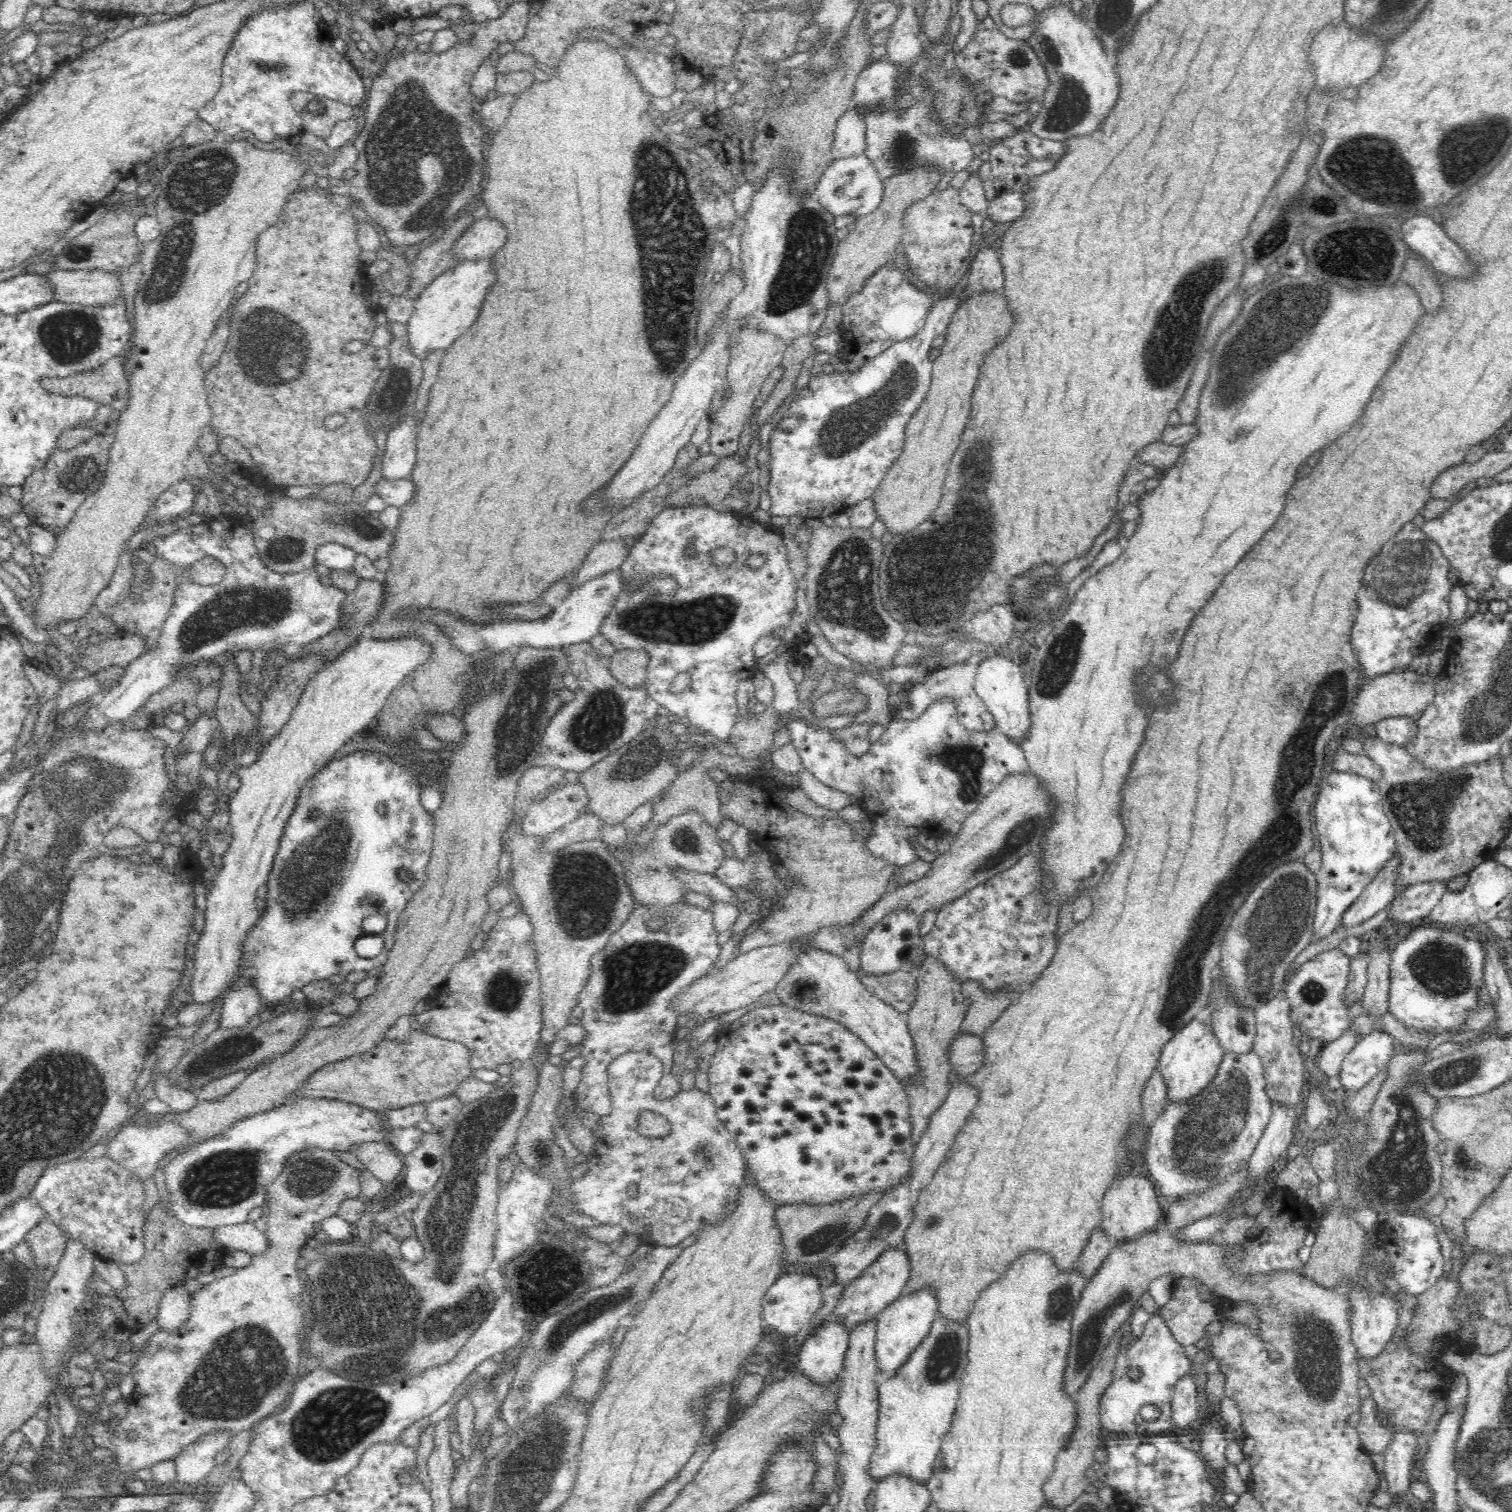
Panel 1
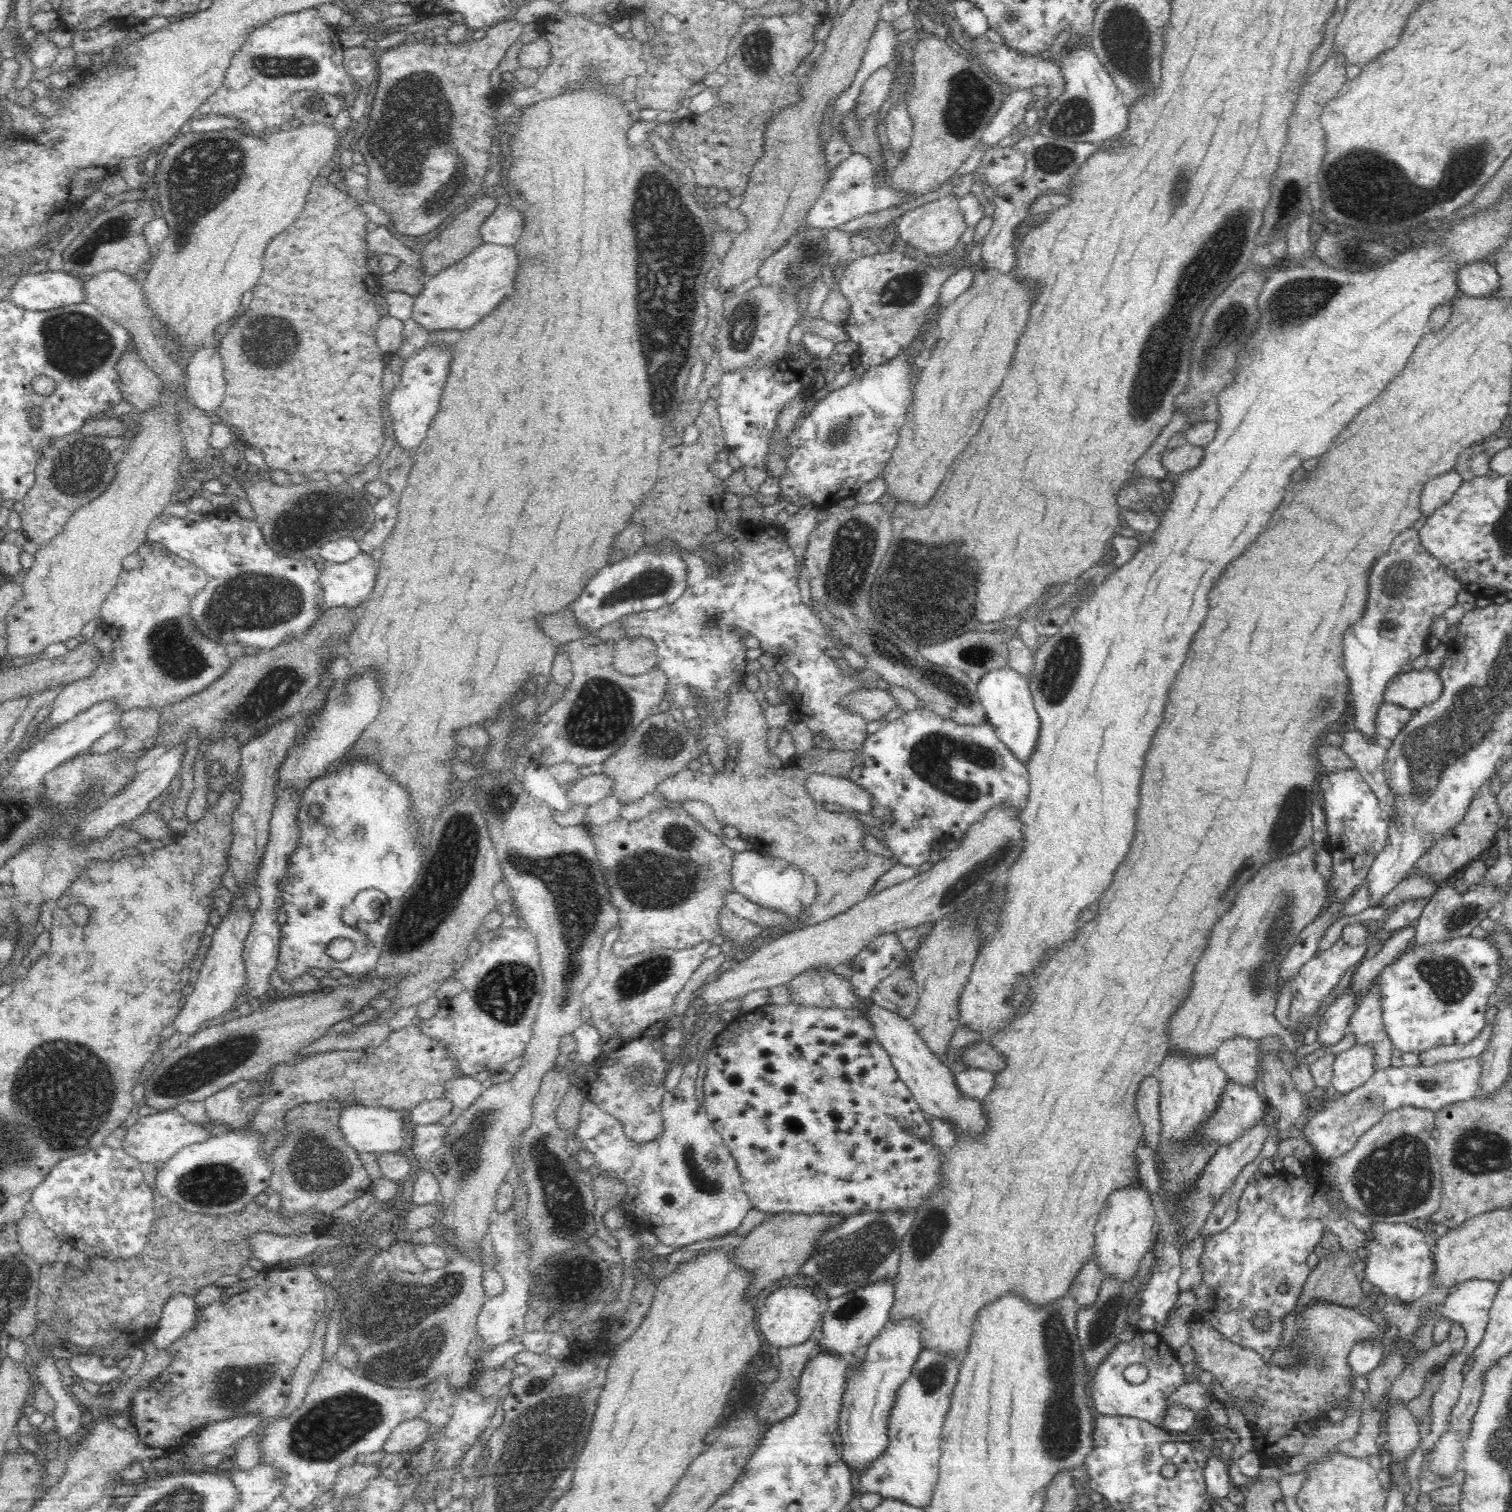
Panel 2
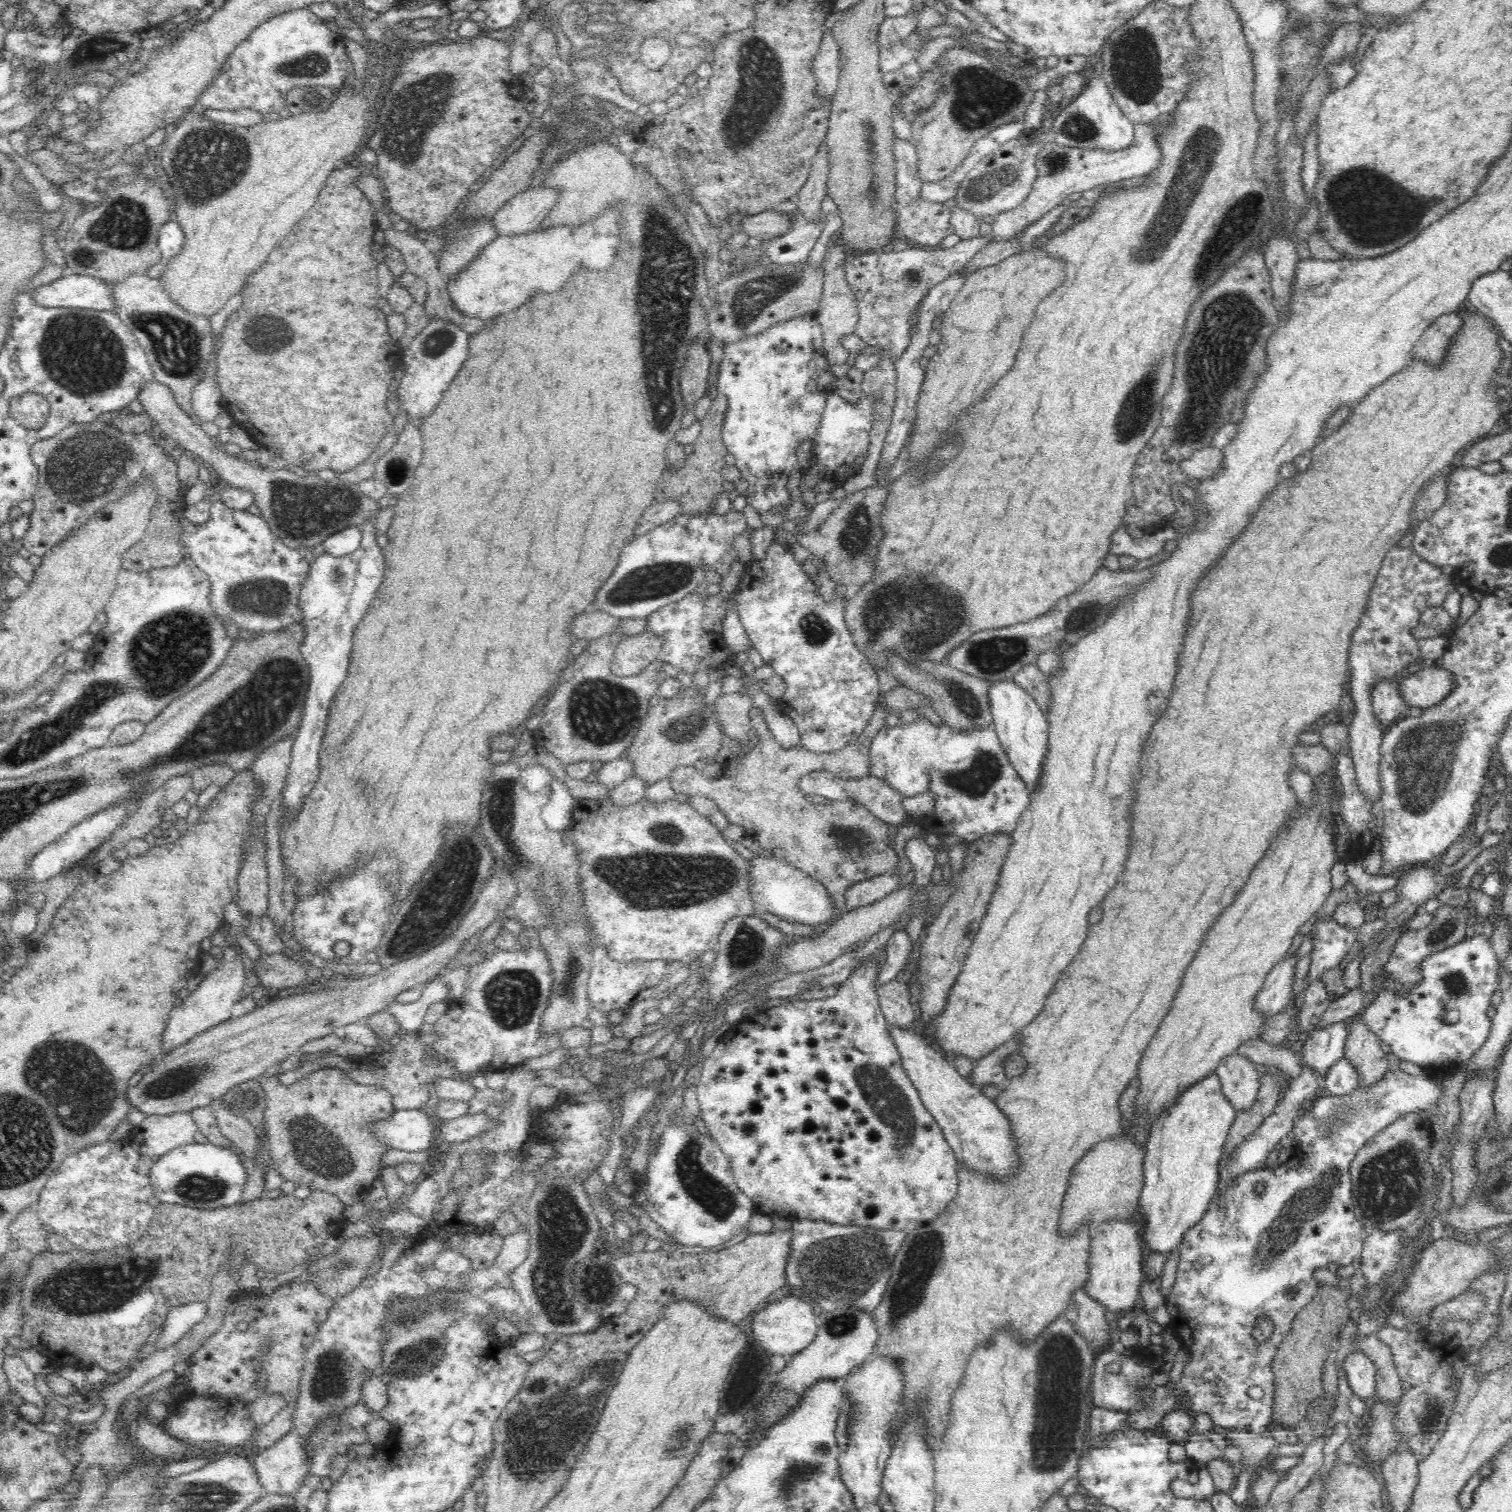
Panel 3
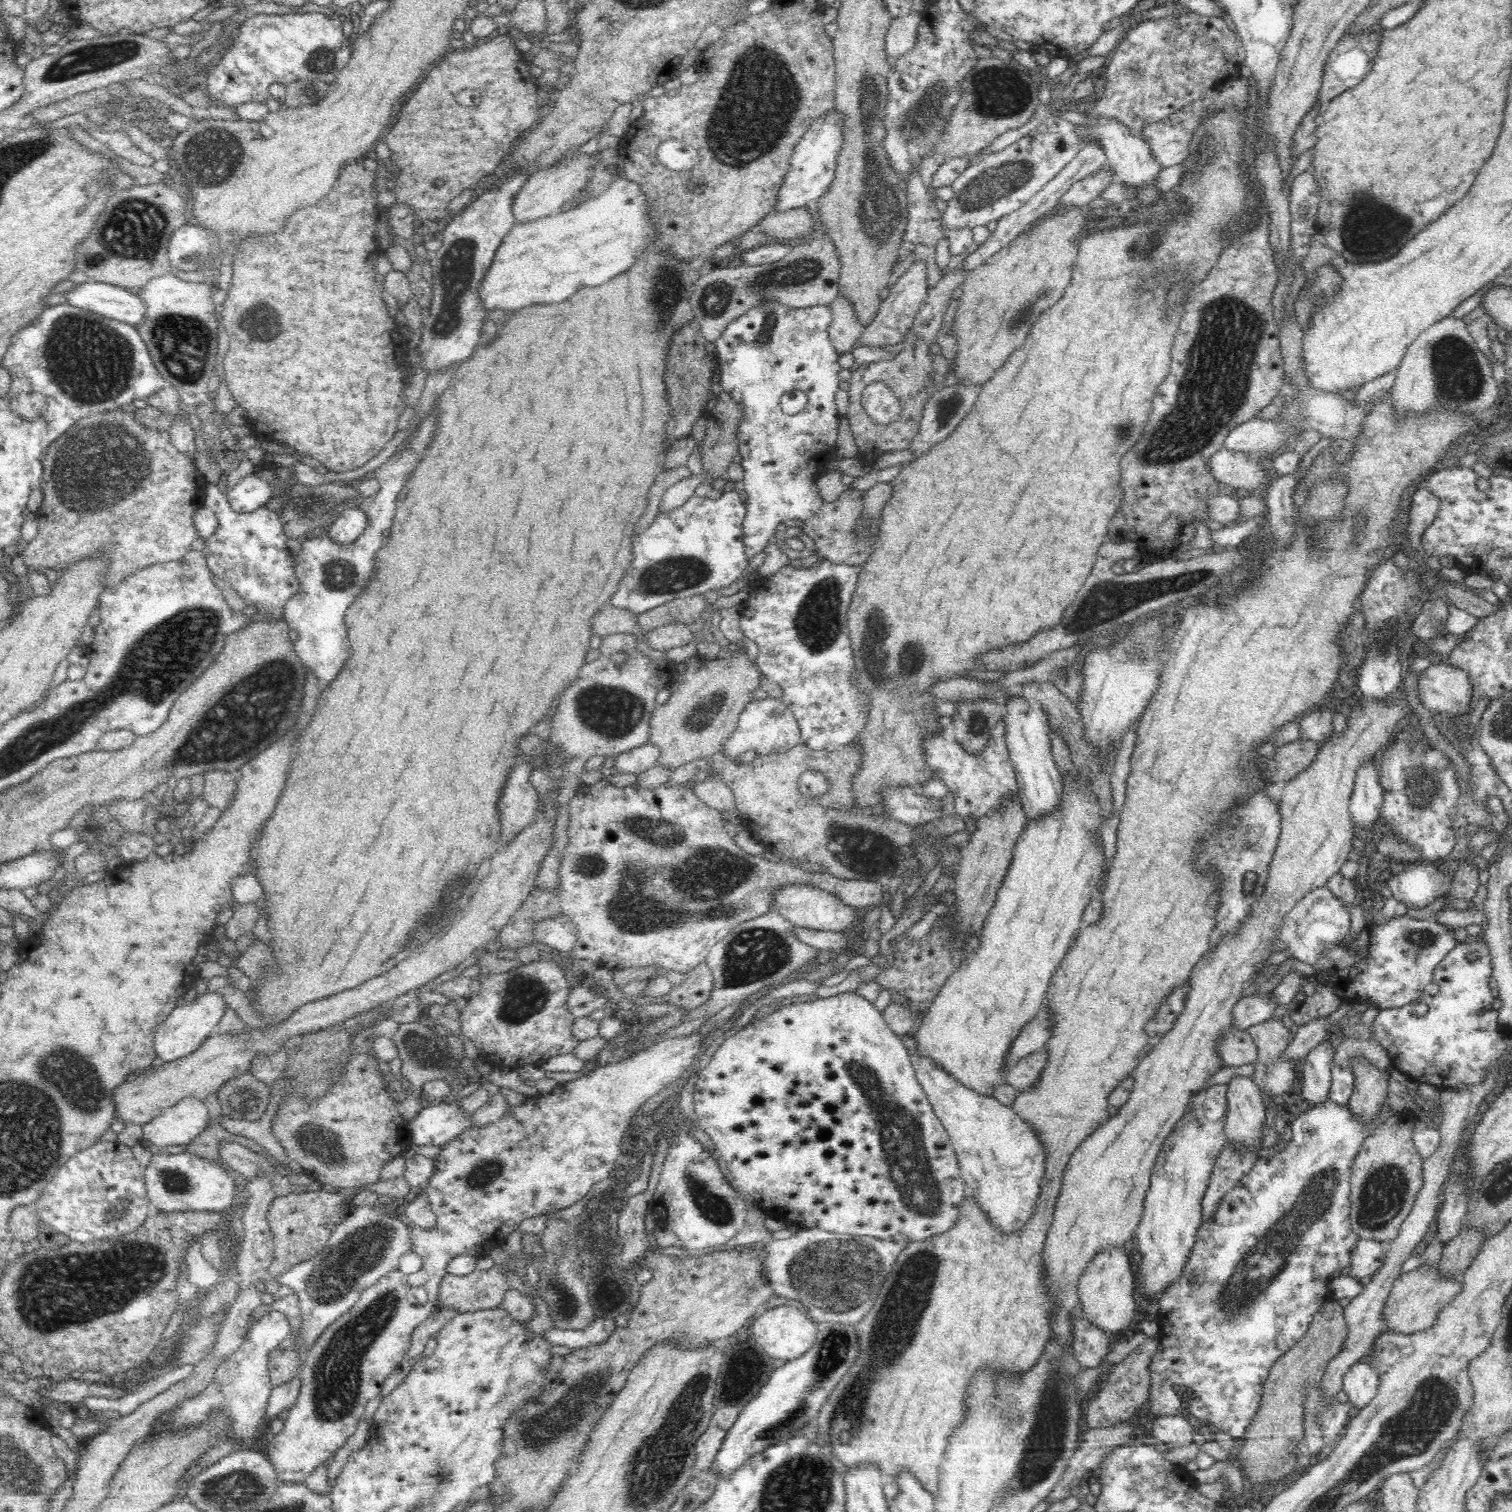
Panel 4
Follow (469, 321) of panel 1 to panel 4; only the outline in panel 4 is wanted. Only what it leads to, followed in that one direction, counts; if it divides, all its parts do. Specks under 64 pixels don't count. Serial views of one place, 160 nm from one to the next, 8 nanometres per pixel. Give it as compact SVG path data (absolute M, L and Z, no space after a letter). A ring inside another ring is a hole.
M620 176L602 196L590 198L586 204L572 208L570 212L536 222L516 223L502 239L480 283L478 296L484 308L488 311L518 310L530 304L562 302L582 286L600 286L626 272L636 262L636 256L654 242L656 236L655 226L650 224L648 216L648 200L640 192L635 182Z

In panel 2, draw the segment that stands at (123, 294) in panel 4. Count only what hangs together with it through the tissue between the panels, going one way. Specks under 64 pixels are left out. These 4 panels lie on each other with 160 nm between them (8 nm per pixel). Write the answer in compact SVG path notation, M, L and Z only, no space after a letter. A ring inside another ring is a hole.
M64 270L46 271L44 273L27 273L21 276L12 289L1 293L5 300L13 302L24 310L52 310L61 306L85 302L83 277L75 276Z

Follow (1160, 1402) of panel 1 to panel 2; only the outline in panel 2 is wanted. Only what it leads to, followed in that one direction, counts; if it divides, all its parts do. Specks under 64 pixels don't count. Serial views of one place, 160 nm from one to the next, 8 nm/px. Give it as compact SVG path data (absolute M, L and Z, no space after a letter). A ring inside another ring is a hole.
M1135 1331L1135 1336L1130 1342L1118 1343L1115 1348L1108 1354L1099 1366L1091 1373L1093 1384L1090 1384L1090 1398L1095 1414L1103 1414L1104 1416L1124 1416L1130 1418L1139 1418L1150 1422L1154 1426L1162 1427L1164 1424L1164 1416L1168 1406L1170 1396L1174 1395L1185 1384L1185 1373L1183 1364L1177 1358L1168 1344L1166 1344L1160 1335L1153 1331ZM1132 1363L1144 1363L1144 1366L1149 1370L1148 1379L1142 1384L1130 1384L1122 1374L1126 1366Z

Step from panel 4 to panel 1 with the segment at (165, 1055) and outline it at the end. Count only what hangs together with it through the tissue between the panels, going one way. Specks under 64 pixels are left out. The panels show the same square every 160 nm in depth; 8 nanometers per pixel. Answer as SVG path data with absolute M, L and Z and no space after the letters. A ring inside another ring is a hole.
M365 634L358 638L311 677L290 720L282 727L280 734L260 751L258 760L250 766L239 767L237 774L241 778L240 788L233 795L226 797L233 841L222 857L222 868L216 874L206 897L206 925L195 943L194 966L190 972L190 1000L198 1004L213 1001L228 993L235 984L238 976L237 966L243 957L243 942L260 915L256 905L256 890L262 884L267 884L286 823L293 813L302 786L327 762L332 761L334 753L353 736L366 729L372 729L392 690L398 684L402 684L408 674L422 666L430 656L430 645L415 636L402 640L376 640Z

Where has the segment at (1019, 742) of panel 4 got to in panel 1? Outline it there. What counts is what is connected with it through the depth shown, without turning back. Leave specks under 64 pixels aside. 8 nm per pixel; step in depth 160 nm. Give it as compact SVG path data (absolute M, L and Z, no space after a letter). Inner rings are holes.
M983 656L977 666L974 686L978 696L994 715L995 726L1008 738L1020 744L1021 738L1027 735L1031 718L1029 709L1029 687L1022 677L1022 663L1008 656Z

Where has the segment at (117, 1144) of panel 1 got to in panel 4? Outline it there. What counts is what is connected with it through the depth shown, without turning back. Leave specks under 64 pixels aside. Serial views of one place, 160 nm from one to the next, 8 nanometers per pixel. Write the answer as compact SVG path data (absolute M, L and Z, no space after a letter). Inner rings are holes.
M193 1096L182 1098L176 1106L165 1108L158 1116L142 1125L143 1141L162 1148L189 1144L207 1128L209 1110Z

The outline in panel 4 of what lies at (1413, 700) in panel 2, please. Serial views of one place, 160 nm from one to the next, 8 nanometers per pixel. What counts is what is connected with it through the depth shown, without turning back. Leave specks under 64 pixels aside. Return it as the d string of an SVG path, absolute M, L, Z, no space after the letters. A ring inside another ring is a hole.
M1447 661L1431 664L1418 677L1421 703L1431 712L1457 715L1472 712L1473 688L1467 672Z

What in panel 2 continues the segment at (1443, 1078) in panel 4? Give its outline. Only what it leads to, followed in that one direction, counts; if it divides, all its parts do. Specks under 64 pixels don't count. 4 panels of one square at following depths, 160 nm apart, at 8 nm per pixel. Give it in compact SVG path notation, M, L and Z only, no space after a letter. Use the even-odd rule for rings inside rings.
M1472 935L1451 938L1443 940L1442 942L1431 942L1426 943L1425 945L1416 944L1413 942L1409 947L1393 962L1386 966L1384 971L1379 975L1378 982L1380 986L1380 995L1382 995L1382 1019L1384 1019L1384 1029L1392 1043L1394 1043L1394 1048L1404 1052L1414 1052L1420 1054L1425 1050L1434 1048L1435 1046L1444 1046L1445 1044L1467 1044L1472 1042L1480 1032L1482 1028L1486 1025L1486 1010L1488 1009L1488 998L1494 995L1497 990L1498 984L1501 980L1501 974L1505 969L1503 964L1501 954L1498 952L1498 949L1490 943L1487 939L1480 939L1472 937Z

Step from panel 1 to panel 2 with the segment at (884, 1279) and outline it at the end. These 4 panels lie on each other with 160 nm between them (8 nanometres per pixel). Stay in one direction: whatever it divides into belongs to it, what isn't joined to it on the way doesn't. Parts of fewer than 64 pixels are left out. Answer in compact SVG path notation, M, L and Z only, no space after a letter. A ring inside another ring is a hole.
M893 1280L880 1281L855 1291L831 1298L824 1302L822 1311L823 1336L821 1350L848 1358L861 1349L866 1349L878 1333L890 1321L890 1310L894 1304Z

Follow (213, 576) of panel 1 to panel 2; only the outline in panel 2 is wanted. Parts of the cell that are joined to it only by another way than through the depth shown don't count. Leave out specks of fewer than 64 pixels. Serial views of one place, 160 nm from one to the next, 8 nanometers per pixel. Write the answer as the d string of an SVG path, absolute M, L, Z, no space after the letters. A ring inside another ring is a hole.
M144 543L136 550L144 559L141 567L126 570L122 569L114 590L108 594L102 603L99 614L105 626L112 628L114 654L108 662L102 662L86 679L75 680L64 685L64 688L53 700L51 713L44 720L44 724L33 732L38 740L59 724L68 722L74 715L84 712L97 702L110 699L118 703L122 712L138 707L154 707L163 709L174 702L190 698L208 686L212 686L218 678L222 678L232 661L226 655L226 645L214 643L206 639L196 630L193 618L189 616L191 600L208 584L208 575L202 567L186 560L170 551L160 550L158 544L151 543L146 547Z

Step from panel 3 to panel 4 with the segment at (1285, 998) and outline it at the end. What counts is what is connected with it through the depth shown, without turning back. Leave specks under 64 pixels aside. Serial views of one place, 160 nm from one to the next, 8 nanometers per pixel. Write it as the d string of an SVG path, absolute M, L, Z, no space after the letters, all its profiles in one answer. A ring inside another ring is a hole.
M1272 993L1253 994L1240 998L1236 1006L1233 1006L1232 1026L1246 1031L1251 1026L1279 1017L1283 1008L1270 996Z

